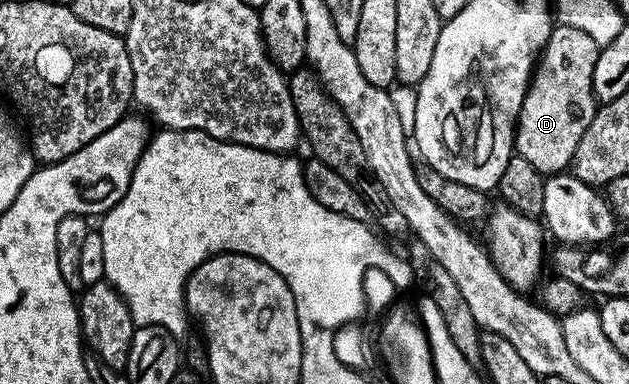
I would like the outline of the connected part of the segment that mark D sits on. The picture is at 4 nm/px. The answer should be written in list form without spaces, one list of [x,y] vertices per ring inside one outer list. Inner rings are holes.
[[[556,23],[551,29],[547,45],[537,57],[537,63],[531,74],[531,83],[527,85],[527,93],[519,111],[519,122],[515,126],[514,151],[525,162],[531,163],[538,172],[559,174],[570,169],[573,154],[577,154],[577,142],[581,142],[581,134],[589,130],[589,122],[593,122],[597,111],[597,101],[591,92],[593,86],[593,66],[597,66],[600,46],[589,38],[583,30],[573,26]]]

